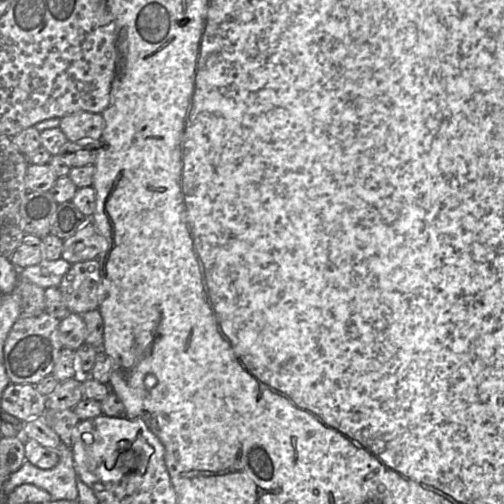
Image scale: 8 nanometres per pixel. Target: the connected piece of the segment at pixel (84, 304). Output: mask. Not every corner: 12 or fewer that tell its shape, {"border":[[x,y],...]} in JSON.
{"border":[[100,260],[73,263],[58,288],[70,312],[98,309]]}

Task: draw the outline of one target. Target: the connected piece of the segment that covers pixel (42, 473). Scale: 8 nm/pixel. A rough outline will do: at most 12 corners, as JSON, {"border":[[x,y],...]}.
{"border":[[70,446],[48,470],[25,461],[3,484],[8,495],[27,483],[53,500],[78,500]]}

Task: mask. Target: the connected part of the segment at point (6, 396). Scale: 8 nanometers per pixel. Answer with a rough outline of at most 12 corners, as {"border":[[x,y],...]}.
{"border":[[10,383],[1,409],[26,421],[43,415],[46,399],[33,384]]}

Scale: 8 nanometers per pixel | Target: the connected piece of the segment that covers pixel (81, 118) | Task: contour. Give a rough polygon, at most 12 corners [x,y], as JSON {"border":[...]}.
{"border":[[78,111],[58,127],[72,142],[102,140],[103,112]]}

